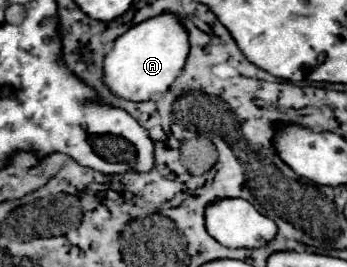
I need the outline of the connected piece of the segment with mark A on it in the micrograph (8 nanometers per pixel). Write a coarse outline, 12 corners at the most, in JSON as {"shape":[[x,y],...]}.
{"shape":[[176,16],[132,26],[104,58],[114,96],[146,102],[186,64]]}

